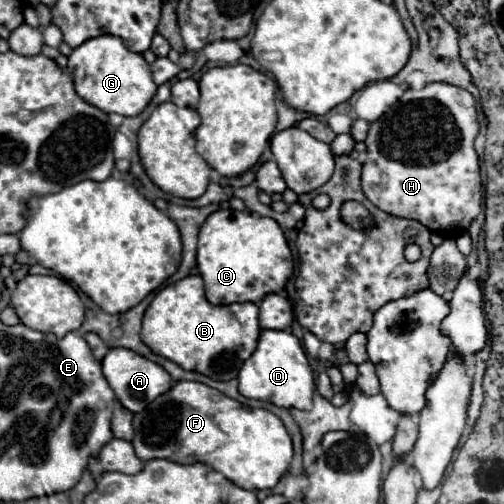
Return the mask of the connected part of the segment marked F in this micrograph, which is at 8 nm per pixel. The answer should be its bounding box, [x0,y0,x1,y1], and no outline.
[133,381,293,491]

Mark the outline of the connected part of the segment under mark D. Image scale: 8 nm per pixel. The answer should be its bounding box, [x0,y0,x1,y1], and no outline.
[239,331,315,409]

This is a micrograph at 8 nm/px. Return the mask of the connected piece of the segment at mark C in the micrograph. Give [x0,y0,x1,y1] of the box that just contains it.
[197,209,293,305]

